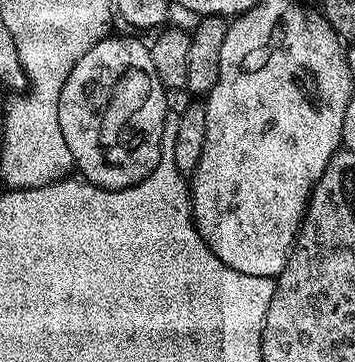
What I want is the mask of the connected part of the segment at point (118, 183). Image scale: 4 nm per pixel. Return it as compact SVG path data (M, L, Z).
M115 36L104 37L92 49L85 51L85 55L81 55L81 59L77 59L77 67L73 67L73 71L69 71L69 79L65 79L65 87L61 87L61 99L57 103L57 119L61 123L61 135L65 135L65 143L69 143L69 151L75 160L75 169L83 172L80 174L91 184L100 185L102 189L124 189L135 185L138 181L144 181L155 170L161 159L162 125L165 123L165 115L169 111L169 105L167 105L169 93L163 88L161 79L157 79L157 70L153 67L150 48L146 44L142 45L135 37Z

